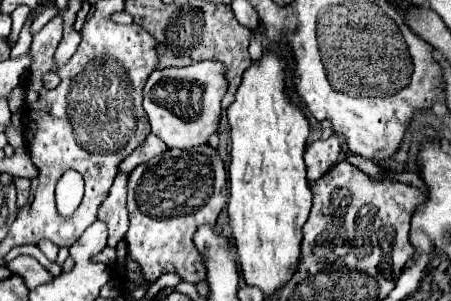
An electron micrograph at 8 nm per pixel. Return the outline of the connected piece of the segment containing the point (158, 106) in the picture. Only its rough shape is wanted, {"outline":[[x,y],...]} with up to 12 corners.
{"outline":[[205,60],[151,72],[143,108],[167,148],[217,130],[225,78]]}

